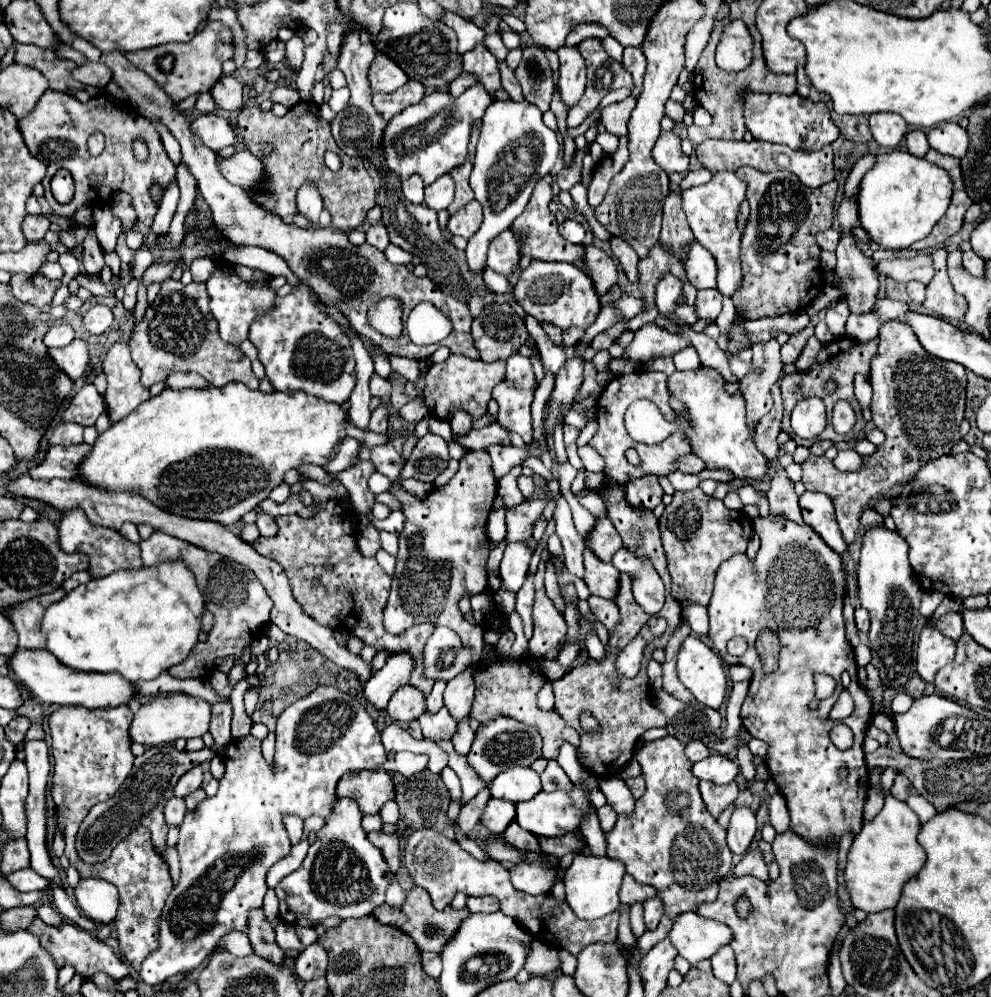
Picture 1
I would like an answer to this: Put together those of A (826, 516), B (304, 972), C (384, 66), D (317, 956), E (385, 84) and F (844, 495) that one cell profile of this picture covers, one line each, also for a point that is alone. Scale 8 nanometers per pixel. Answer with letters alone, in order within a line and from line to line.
A
B D
C E
F

